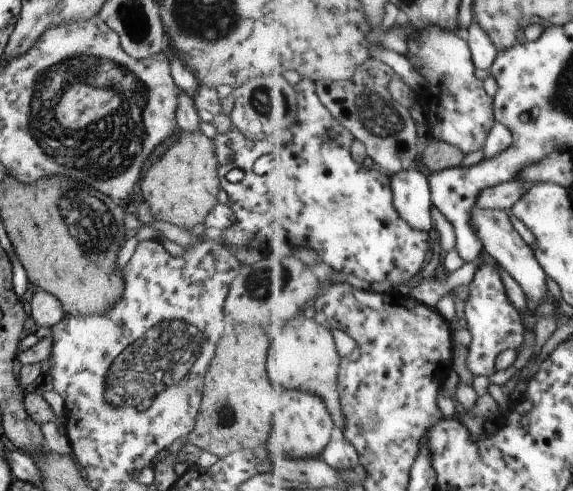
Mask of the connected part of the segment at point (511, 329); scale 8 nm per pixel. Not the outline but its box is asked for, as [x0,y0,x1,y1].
[463,249,525,378]

